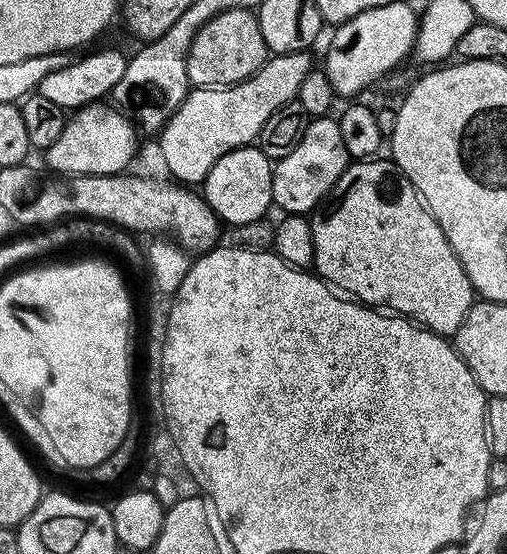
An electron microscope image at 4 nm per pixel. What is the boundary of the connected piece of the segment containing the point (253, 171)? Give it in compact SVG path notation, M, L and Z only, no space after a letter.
M259 146L238 147L225 153L225 157L221 157L221 161L217 161L213 169L209 169L207 178L201 184L201 194L224 224L236 225L257 221L264 218L268 214L267 210L272 210L273 207L272 170L272 159L265 157Z

